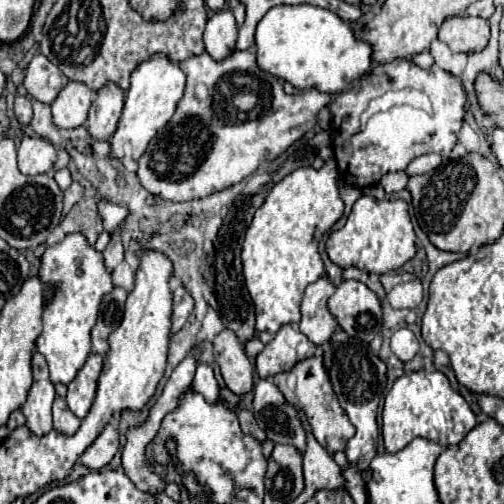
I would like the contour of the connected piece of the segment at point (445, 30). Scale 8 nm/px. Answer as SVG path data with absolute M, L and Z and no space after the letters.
M449 16L439 30L439 40L453 52L479 52L489 40L489 24L479 16Z

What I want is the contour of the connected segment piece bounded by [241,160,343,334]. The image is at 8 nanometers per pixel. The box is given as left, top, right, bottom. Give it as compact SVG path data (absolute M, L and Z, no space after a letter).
M329 160L329 166L323 166L321 170L315 168L299 168L293 174L285 176L281 182L277 182L267 198L265 204L255 212L247 232L245 240L241 244L241 264L243 264L243 278L245 286L253 298L255 310L257 310L257 330L275 334L283 324L293 324L301 320L301 300L303 290L315 282L319 276L323 276L323 262L317 250L317 240L313 238L313 232L321 220L337 222L343 216L343 200L339 198L337 190L337 177L339 170L333 160Z

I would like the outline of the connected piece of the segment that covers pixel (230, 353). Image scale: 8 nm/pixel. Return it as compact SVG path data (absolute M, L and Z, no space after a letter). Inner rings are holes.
M229 328L221 330L213 338L213 348L227 388L239 396L247 394L253 388L253 364L249 362L235 332L231 332Z

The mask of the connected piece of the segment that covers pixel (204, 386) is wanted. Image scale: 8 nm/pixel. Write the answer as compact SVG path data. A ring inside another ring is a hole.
M197 364L197 372L195 372L191 388L195 392L203 394L207 402L219 400L219 384L217 384L217 380L213 376L213 368L209 364Z

